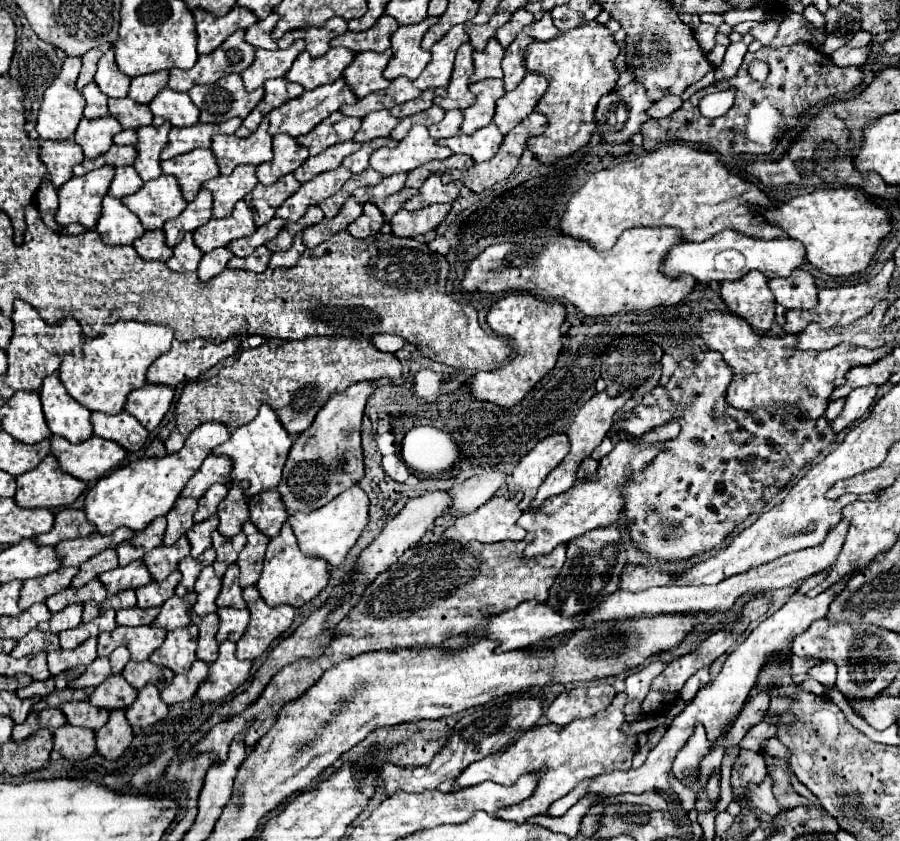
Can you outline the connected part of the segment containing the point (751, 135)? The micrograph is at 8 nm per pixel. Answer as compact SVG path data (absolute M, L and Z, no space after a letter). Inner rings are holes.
M798 41L790 47L770 49L762 47L756 53L746 53L744 63L738 69L738 75L710 85L698 93L694 93L688 101L682 103L678 111L664 119L650 119L642 125L644 149L652 151L664 143L686 143L698 149L716 151L720 155L740 155L740 153L770 153L774 151L776 143L784 137L788 129L796 127L796 119L806 113L808 107L814 107L820 101L828 101L836 95L850 93L864 81L864 73L860 67L838 67L830 55L824 55L820 49L812 47L810 43ZM752 59L764 59L770 65L770 75L764 83L754 81L748 75L748 63ZM736 87L736 103L734 107L720 119L704 119L698 111L698 101L716 91L726 91Z

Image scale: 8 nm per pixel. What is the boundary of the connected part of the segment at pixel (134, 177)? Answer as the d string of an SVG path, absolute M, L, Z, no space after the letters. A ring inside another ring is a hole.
M118 167L116 169L116 175L114 175L114 181L110 185L110 191L108 195L110 197L126 197L126 195L132 195L136 191L140 191L140 187L144 185L144 181L140 179L140 175L134 171L134 167Z

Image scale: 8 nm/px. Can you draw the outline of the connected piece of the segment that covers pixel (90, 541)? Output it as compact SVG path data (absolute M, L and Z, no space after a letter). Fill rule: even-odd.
M120 527L112 535L92 533L84 539L66 539L64 543L56 545L56 551L62 555L62 565L78 567L80 563L94 557L96 553L100 553L104 549L110 549L110 547L118 547L120 543L132 539L132 535L134 535L134 531Z

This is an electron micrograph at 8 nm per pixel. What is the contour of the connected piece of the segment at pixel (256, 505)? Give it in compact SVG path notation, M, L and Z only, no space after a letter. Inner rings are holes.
M262 491L248 501L250 521L266 535L276 537L280 533L282 523L288 519L286 507L278 495L278 491Z

